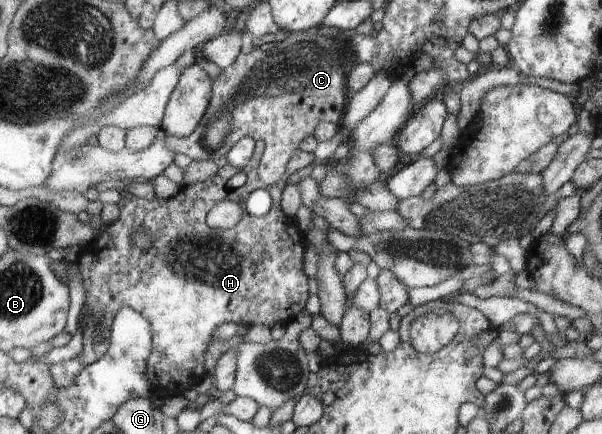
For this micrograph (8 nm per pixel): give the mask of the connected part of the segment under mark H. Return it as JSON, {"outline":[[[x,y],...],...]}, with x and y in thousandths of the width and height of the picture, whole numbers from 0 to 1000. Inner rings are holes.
{"outline":[[[427,323],[420,357],[402,387],[375,376],[354,408],[347,408],[337,419],[301,431],[294,449],[284,459],[257,454],[254,461],[243,461],[223,454],[203,459],[196,468],[198,505],[188,516],[181,516],[151,565],[145,565],[135,576],[128,601],[143,671],[138,726],[135,728],[140,802],[120,829],[86,841],[86,866],[91,871],[96,894],[113,894],[128,864],[138,855],[138,848],[174,818],[183,793],[179,776],[186,740],[191,735],[193,721],[206,707],[228,714],[252,744],[252,818],[246,823],[244,832],[244,869],[252,885],[252,906],[272,919],[299,912],[324,892],[324,882],[331,882],[331,873],[337,864],[344,864],[337,850],[337,813],[344,804],[344,790],[354,776],[354,753],[387,740],[395,747],[407,744],[414,753],[440,749],[452,758],[460,744],[473,744],[510,710],[510,694],[515,687],[513,661],[510,661],[513,643],[507,638],[507,624],[503,624],[503,588],[507,588],[510,546],[490,518],[490,507],[480,505],[467,482],[467,440],[475,429],[473,419],[444,426],[430,408],[430,380],[439,336],[437,323]],[[397,396],[410,403],[407,424],[399,433],[377,433],[374,429],[377,417]],[[424,438],[440,438],[450,447],[452,475],[440,495],[422,498],[407,482],[410,454]],[[370,461],[399,468],[400,477],[407,482],[404,500],[390,523],[354,525],[344,512],[344,495],[359,468]],[[226,535],[238,535],[251,544],[251,569],[234,574],[229,565],[219,562]],[[154,714],[169,721],[164,751],[151,747],[150,721]],[[166,765],[171,779],[159,790],[159,772]]]}

